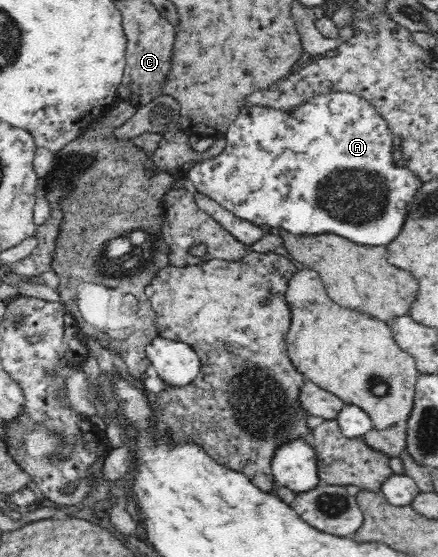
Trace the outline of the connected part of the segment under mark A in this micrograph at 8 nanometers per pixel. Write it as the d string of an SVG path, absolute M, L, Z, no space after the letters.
M332 91L326 94L317 94L311 99L304 101L301 105L294 107L291 111L277 109L269 106L249 106L242 107L236 120L228 126L223 134L226 141L224 150L215 157L196 161L186 169L188 176L187 185L193 191L198 191L208 198L219 202L226 210L232 212L241 219L249 220L254 224L265 227L266 230L276 231L284 229L295 235L312 236L318 234L336 234L355 242L357 245L384 246L390 244L394 238L400 234L410 202L422 188L421 178L416 177L414 171L408 169L401 162L395 162L392 152L394 152L394 135L390 131L388 121L378 113L376 107L366 99L348 91Z

